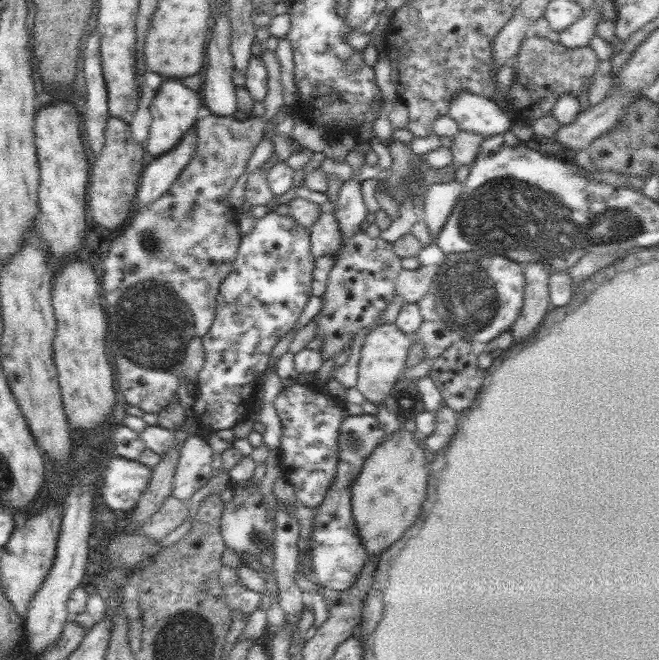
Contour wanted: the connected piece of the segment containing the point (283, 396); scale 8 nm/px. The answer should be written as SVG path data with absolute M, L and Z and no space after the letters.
M298 381L280 392L274 400L274 408L283 428L279 446L281 468L286 470L289 484L294 486L297 502L315 509L324 501L338 471L338 435L346 409L334 397L319 394L314 385L302 386Z

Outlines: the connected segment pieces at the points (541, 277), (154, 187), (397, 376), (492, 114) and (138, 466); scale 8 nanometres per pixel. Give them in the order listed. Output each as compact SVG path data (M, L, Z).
M526 262L522 264L525 290L521 316L512 326L514 343L528 338L544 321L552 308L549 297L551 264Z
M190 128L170 152L145 165L136 196L140 209L147 208L169 190L197 150L198 138Z
M385 323L368 330L361 350L358 367L359 394L376 406L386 402L397 382L402 378L406 356L413 344L414 335L402 332L395 323Z
M466 89L452 97L449 115L462 131L480 133L484 138L506 133L514 122L494 98L477 95Z
M112 456L112 460L106 464L106 468L102 470L102 488L99 488L99 494L104 498L104 502L112 508L112 510L130 510L134 509L142 493L146 490L152 476L152 470L149 466L130 460L129 458Z

